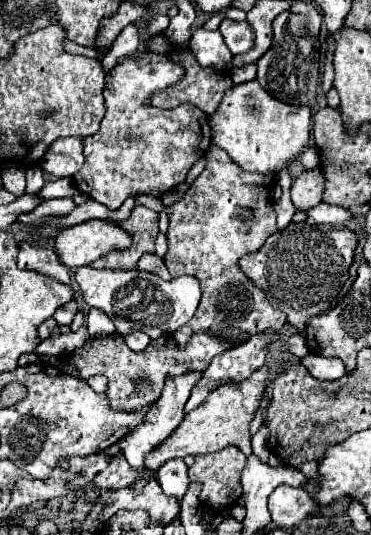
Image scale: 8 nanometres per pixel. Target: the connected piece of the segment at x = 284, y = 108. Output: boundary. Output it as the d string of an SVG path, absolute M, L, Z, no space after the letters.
M256 80L236 84L232 86L220 104L220 108L210 116L210 126L212 126L212 142L228 152L228 156L238 162L244 170L248 172L258 172L262 176L272 176L278 180L280 170L288 168L292 162L300 158L300 154L306 150L312 134L312 111L306 106L288 106L276 98L272 98Z

